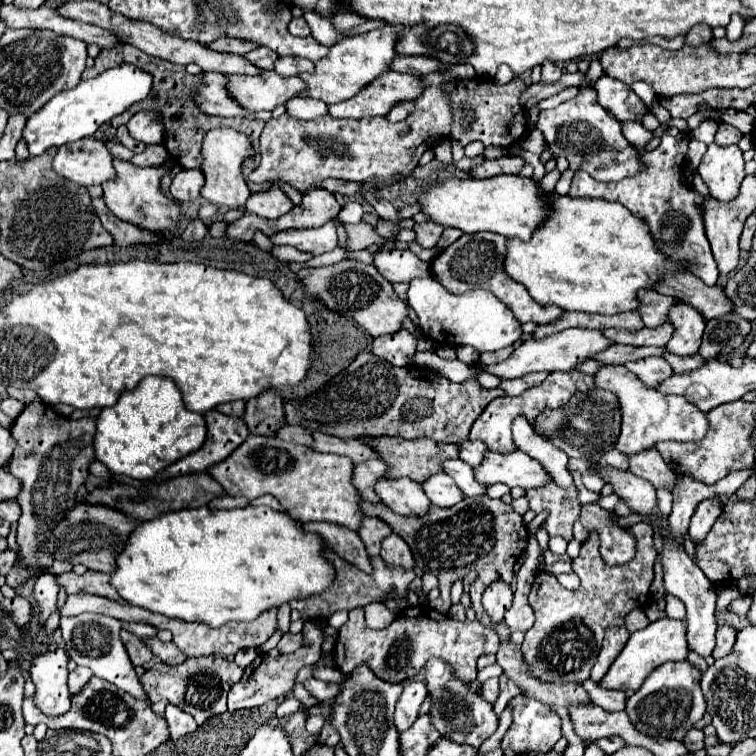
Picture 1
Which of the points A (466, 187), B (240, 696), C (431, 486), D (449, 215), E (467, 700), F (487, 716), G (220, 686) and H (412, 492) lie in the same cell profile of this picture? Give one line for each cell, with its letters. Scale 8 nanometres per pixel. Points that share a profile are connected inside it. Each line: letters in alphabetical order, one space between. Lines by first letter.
A D
B
C
E F
G
H

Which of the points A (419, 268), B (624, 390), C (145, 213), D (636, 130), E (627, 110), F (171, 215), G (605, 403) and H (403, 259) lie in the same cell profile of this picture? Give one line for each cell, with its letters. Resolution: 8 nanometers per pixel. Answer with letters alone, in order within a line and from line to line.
A H
B
C F
D
E
G

